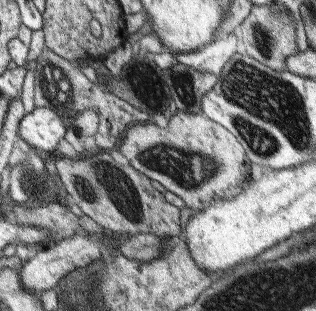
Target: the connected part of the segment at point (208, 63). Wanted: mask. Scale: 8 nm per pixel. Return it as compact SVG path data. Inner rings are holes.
M230 33L196 51L176 53L175 59L177 62L192 67L197 71L218 75L227 65L230 57L239 52L238 46L241 46L241 42L238 42L238 38L233 33Z

